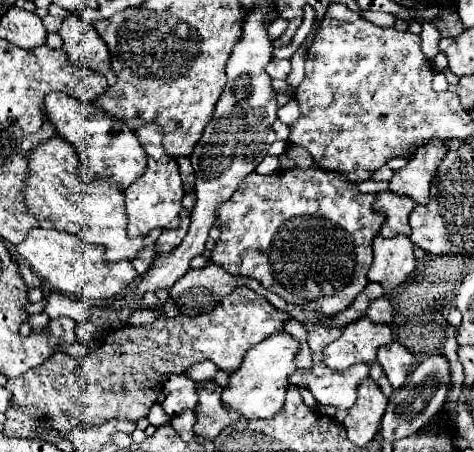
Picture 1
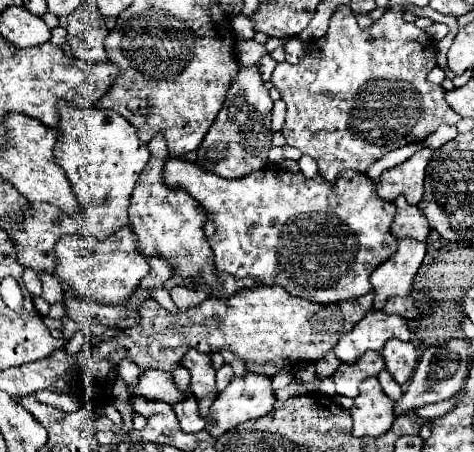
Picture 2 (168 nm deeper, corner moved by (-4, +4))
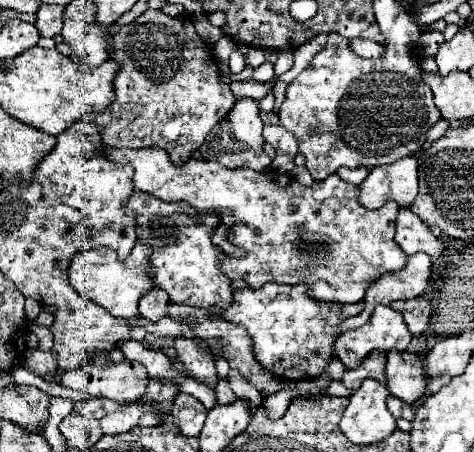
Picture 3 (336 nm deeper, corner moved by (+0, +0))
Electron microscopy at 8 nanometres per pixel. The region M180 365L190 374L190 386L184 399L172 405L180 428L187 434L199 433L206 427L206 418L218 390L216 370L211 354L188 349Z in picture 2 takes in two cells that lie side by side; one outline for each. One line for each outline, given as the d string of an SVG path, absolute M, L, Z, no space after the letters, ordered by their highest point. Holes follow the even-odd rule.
M195 348L188 349L180 365L187 368L190 374L189 390L199 402L199 412L203 418L207 418L211 404L215 400L218 390L216 387L216 370L213 368L211 354L198 351Z
M187 390L184 399L172 405L172 408L184 433L199 433L206 427L206 418L199 412L199 402L191 390Z

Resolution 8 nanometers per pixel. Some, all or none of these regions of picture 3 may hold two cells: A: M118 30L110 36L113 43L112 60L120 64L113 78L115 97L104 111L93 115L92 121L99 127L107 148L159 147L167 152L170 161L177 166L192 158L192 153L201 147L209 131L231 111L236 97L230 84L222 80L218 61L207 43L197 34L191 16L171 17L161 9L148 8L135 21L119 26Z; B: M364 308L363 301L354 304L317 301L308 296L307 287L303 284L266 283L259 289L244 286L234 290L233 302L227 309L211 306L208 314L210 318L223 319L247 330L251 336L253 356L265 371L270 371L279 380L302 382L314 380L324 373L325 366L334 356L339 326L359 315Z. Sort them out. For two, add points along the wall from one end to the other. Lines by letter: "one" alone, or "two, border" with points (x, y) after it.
A: one
B: one

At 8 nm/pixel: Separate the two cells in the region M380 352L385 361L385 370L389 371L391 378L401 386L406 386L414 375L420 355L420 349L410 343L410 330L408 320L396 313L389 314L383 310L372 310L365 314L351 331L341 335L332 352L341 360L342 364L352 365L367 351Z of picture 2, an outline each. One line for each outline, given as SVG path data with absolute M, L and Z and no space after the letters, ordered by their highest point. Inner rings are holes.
M372 310L351 331L341 335L332 352L342 364L352 365L367 351L381 352L393 338L410 342L408 320L396 313Z
M393 338L383 346L380 353L385 361L384 369L389 371L395 382L405 387L418 366L420 349L416 348L414 343Z

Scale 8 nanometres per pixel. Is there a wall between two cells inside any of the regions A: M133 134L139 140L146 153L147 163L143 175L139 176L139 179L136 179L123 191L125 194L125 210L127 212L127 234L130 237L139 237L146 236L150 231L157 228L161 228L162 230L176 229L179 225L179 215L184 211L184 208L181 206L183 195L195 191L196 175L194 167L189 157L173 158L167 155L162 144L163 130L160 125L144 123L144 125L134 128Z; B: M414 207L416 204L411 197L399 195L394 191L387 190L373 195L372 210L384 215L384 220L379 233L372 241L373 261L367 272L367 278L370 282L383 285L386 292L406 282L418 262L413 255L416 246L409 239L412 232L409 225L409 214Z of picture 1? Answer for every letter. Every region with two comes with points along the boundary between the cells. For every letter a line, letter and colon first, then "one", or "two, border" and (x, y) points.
A: two, border (176, 158), (177, 170), (184, 193)
B: two, border (378, 234), (385, 237), (396, 234), (408, 236)

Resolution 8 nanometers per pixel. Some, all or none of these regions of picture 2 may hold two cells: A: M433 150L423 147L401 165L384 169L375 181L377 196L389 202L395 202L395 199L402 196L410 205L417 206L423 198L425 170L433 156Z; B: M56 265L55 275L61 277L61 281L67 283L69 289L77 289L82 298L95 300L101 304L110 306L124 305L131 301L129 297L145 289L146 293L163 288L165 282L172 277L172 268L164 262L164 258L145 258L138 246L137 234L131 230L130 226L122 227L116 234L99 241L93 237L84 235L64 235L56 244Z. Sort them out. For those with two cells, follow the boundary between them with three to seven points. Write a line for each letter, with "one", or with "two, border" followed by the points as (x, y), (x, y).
A: one
B: two, border (148, 258), (147, 264), (149, 269), (138, 284), (139, 290)

